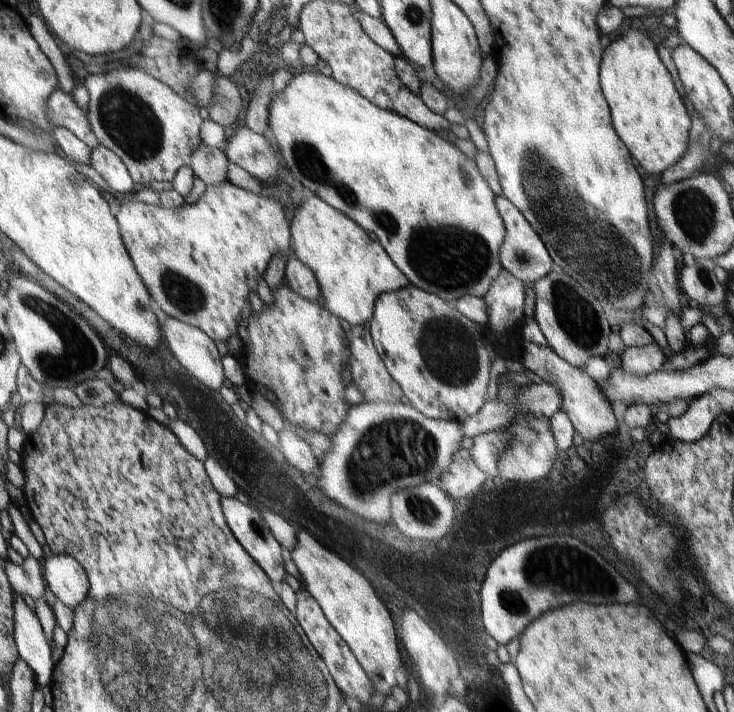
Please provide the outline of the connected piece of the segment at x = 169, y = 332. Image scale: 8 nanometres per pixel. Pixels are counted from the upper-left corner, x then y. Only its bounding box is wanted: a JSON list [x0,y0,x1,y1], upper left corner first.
[156,310,224,391]

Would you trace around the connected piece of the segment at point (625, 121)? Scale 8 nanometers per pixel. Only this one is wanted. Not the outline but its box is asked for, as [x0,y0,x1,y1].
[599,29,691,174]

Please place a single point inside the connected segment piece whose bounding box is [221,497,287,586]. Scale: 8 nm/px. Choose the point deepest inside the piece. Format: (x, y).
(246, 524)

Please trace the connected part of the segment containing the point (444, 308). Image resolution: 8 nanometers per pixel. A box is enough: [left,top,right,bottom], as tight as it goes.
[369,284,495,424]

